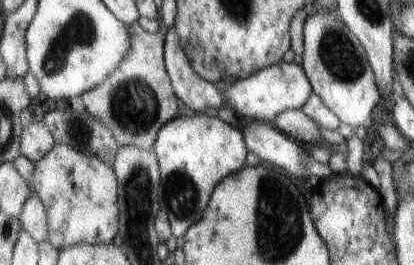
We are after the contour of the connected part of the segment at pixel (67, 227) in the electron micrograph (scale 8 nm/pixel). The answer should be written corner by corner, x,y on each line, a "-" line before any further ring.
55,143
55,147
35,165
33,187
47,209
49,241
57,249
79,243
109,245
120,234
119,181
109,163

